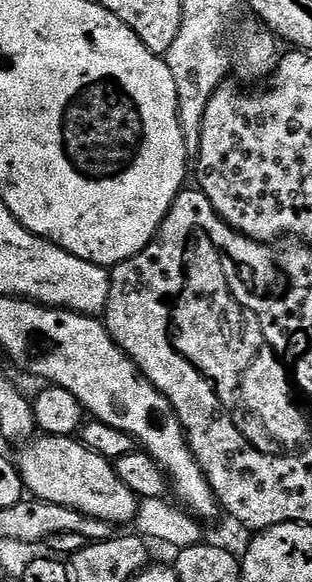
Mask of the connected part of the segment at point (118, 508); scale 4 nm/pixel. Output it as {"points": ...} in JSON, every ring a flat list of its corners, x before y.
{"points":[[42,435,23,444,17,453,16,464,22,484,31,498,75,509,86,517,104,519,115,527,121,527,137,515,140,498,124,487,124,479,120,479,107,457,88,451,81,440]]}

